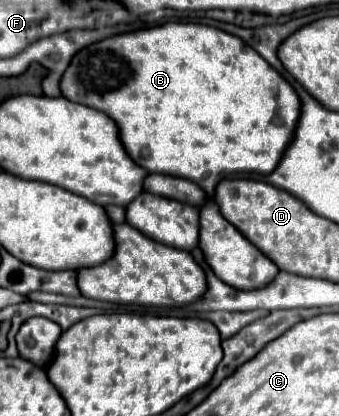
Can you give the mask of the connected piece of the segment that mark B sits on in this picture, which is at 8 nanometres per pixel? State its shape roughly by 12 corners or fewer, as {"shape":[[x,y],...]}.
{"shape":[[164,23],[72,57],[62,97],[212,197],[272,173],[298,95],[240,37]]}

